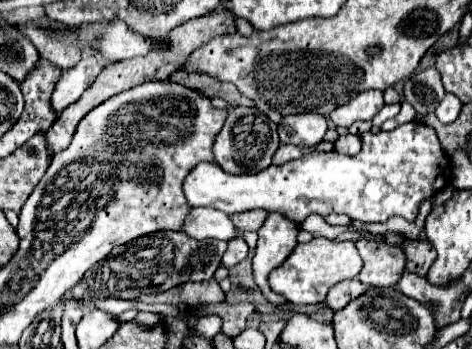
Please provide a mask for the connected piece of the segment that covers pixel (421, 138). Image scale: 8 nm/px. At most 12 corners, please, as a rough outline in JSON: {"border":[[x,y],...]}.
{"border":[[434,128],[256,174],[202,162],[190,206],[414,220],[452,178]]}

